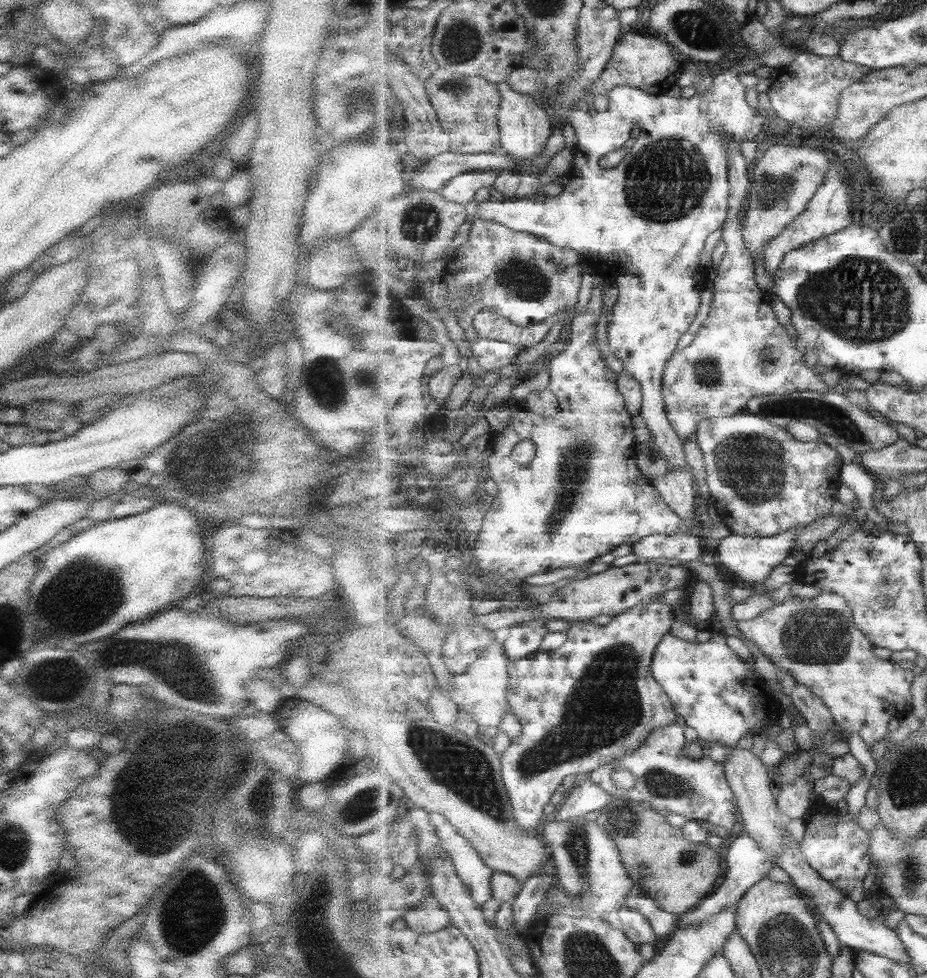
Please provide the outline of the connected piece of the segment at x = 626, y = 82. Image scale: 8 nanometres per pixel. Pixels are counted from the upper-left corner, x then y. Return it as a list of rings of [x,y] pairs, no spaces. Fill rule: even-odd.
[[[633,29],[618,40],[609,65],[595,84],[590,86],[590,92],[596,97],[609,94],[615,87],[633,87],[654,95],[669,94],[684,74],[673,52],[674,46],[663,38],[642,35]]]

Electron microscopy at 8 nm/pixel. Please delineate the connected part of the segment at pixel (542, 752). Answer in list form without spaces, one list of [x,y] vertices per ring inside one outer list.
[[[661,595],[654,597],[654,602],[640,604],[631,610],[622,612],[617,618],[610,618],[609,621],[602,624],[589,624],[590,621],[572,623],[568,628],[568,639],[565,644],[556,651],[537,651],[533,656],[526,659],[510,661],[510,688],[509,708],[510,711],[519,718],[522,724],[521,736],[512,740],[511,746],[502,754],[502,779],[510,796],[510,801],[514,806],[514,815],[518,823],[531,834],[539,835],[541,822],[543,822],[543,809],[549,804],[551,796],[555,790],[563,789],[563,780],[571,774],[590,774],[598,768],[611,764],[614,760],[627,756],[636,750],[639,750],[650,738],[652,732],[658,728],[664,728],[676,724],[677,713],[673,701],[663,691],[662,685],[655,678],[652,672],[656,648],[667,633],[671,633],[672,624],[680,616],[679,606],[671,606],[661,602]]]

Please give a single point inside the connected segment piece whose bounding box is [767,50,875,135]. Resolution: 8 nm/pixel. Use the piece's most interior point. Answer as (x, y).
(806, 93)

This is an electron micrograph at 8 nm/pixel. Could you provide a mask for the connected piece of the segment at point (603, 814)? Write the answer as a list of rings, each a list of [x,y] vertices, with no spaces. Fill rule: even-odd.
[[[613,797],[612,801],[600,810],[596,822],[601,828],[607,830],[609,836],[616,842],[622,852],[621,862],[627,867],[629,876],[637,886],[641,886],[643,892],[655,900],[662,910],[679,918],[683,914],[695,911],[695,902],[697,902],[697,906],[701,905],[701,900],[711,894],[711,890],[715,888],[715,884],[723,872],[721,856],[714,848],[711,848],[706,842],[696,843],[687,840],[683,836],[681,828],[671,826],[662,813],[646,804]]]

